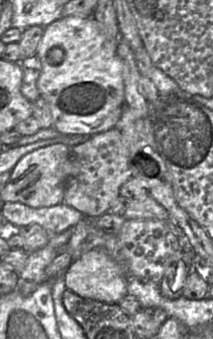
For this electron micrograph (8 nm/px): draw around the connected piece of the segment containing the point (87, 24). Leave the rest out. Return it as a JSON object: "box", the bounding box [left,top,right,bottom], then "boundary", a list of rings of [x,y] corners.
{"box":[36,16,124,136],"boundary":[[[66,16],[55,20],[44,28],[36,56],[41,62],[41,73],[37,80],[39,95],[49,104],[53,128],[64,135],[92,136],[115,127],[124,103],[122,63],[117,54],[117,41],[111,41],[91,17]]]}

